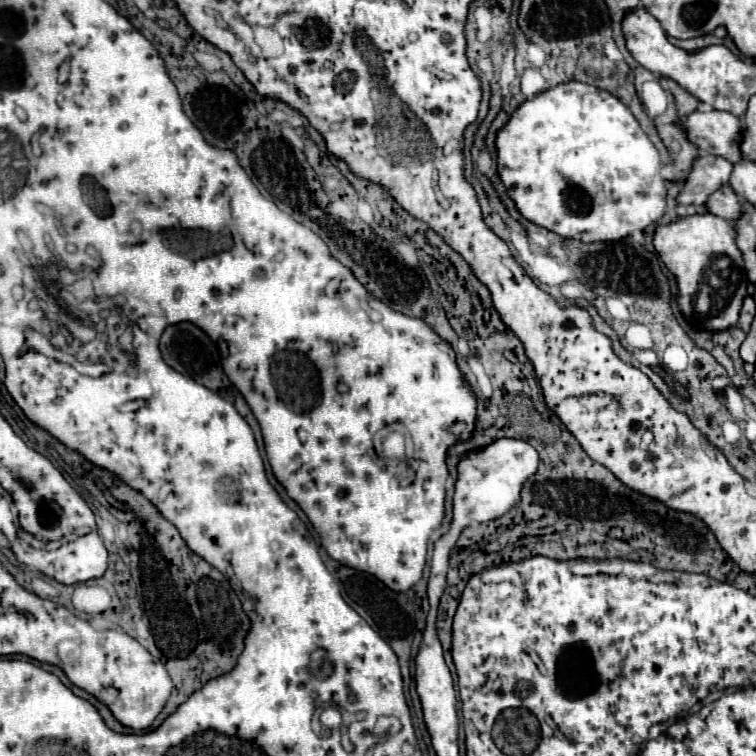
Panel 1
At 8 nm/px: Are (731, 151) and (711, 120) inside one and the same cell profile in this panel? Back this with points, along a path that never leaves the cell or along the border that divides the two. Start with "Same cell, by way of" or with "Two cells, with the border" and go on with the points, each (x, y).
Same cell, by way of (717, 131)

